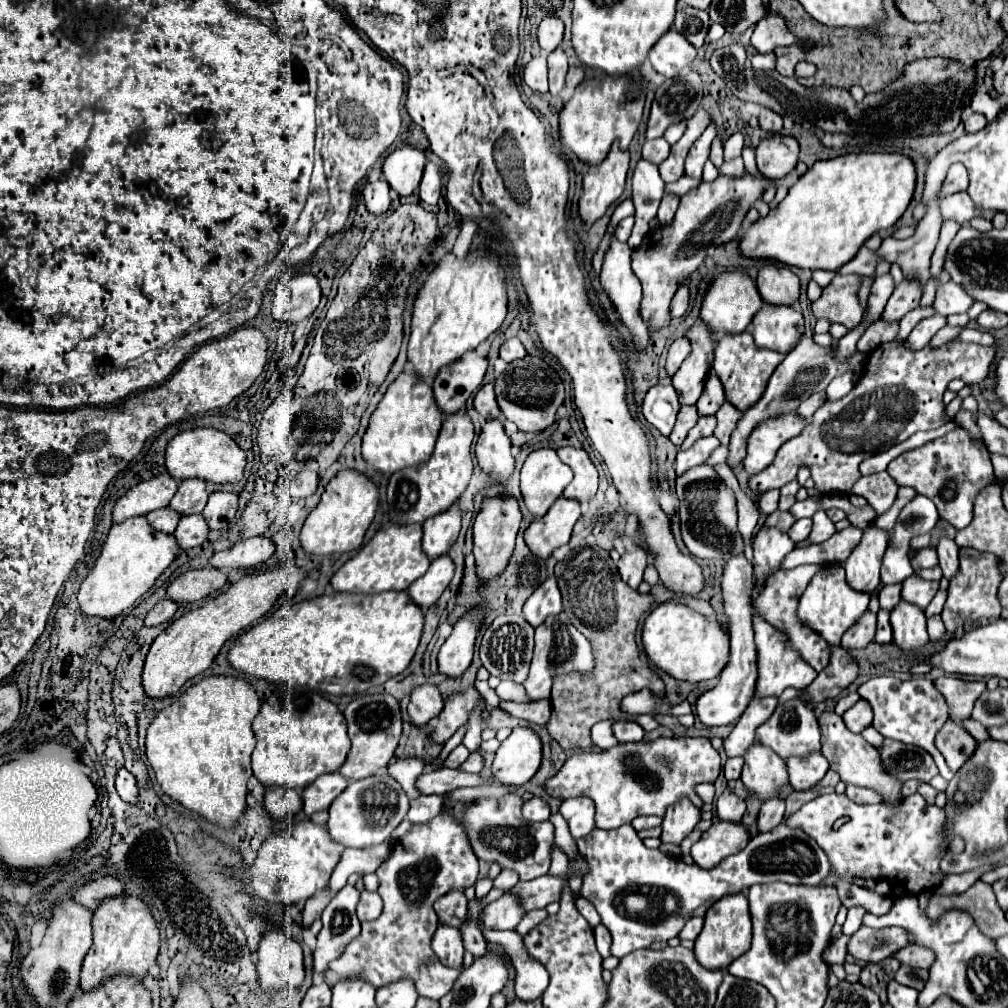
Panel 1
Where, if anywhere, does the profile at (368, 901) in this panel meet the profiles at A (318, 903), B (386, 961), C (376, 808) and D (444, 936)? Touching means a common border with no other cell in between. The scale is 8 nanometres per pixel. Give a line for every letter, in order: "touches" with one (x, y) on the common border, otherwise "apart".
A: apart
B: touches (381, 911)
C: apart
D: apart

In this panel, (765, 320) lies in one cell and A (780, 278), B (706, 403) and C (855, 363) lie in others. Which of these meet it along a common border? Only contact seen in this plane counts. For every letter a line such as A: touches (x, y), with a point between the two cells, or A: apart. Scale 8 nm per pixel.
A: touches (780, 304)
B: apart
C: touches (795, 345)

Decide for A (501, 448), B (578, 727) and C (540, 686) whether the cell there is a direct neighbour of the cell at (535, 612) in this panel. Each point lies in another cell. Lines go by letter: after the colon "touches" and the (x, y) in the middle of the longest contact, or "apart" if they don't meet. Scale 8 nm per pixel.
A: apart
B: touches (560, 592)
C: touches (547, 618)

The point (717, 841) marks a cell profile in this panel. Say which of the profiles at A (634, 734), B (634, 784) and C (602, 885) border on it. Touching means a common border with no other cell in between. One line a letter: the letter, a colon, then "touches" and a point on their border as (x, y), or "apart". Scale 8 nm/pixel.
A: apart
B: apart
C: touches (721, 859)

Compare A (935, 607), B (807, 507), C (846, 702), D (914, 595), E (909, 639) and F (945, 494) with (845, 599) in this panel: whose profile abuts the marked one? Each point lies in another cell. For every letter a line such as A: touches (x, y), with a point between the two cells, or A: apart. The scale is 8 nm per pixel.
A: apart
B: apart
C: apart
D: apart
E: apart
F: apart

